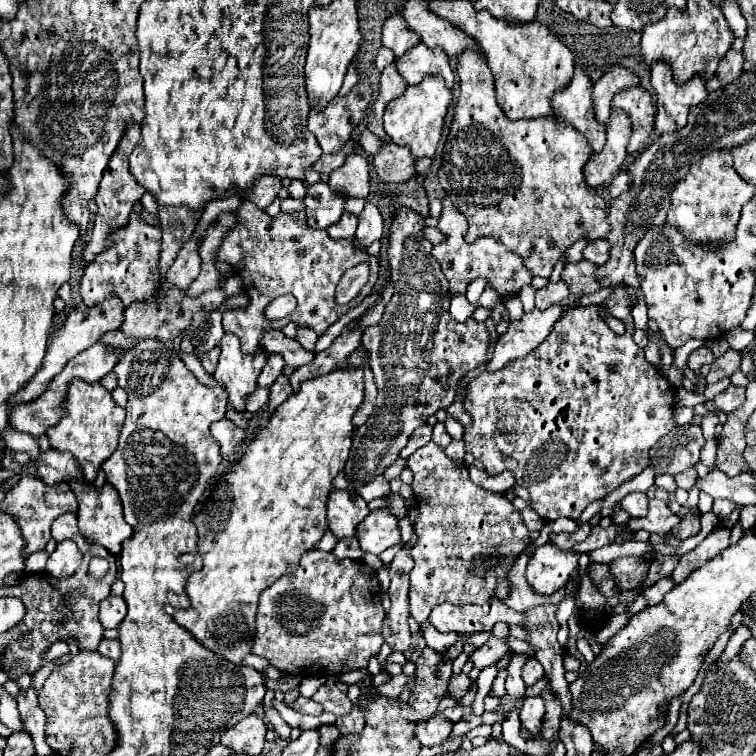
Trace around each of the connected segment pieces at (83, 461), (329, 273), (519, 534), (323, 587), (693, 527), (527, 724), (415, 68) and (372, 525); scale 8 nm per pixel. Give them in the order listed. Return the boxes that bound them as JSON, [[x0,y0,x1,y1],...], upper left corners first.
[[46,379,126,483],[216,199,378,355],[408,441,530,625],[252,549,386,677],[668,511,700,541],[520,695,544,733],[396,43,454,89],[356,507,400,555]]

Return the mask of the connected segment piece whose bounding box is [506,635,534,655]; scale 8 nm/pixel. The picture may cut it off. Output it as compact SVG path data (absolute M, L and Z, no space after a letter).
M508 635L506 637L506 645L510 645L510 649L514 651L514 653L524 653L524 655L532 655L532 647L530 647L530 643L528 641L520 641L520 639L516 639L516 637L512 637L512 635Z

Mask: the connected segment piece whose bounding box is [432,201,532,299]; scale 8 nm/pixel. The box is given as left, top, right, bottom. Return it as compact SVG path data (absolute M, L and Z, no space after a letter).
M444 201L444 207L442 207L440 219L438 219L438 229L444 233L446 241L440 245L434 245L432 255L438 259L444 275L450 283L450 287L448 287L450 299L454 295L464 295L468 285L478 277L484 277L488 281L488 287L506 299L518 295L520 289L532 281L532 273L524 267L522 257L516 257L514 253L510 253L502 243L494 241L492 237L482 237L482 239L476 239L474 243L466 243L464 237L468 233L468 221L452 205L452 201Z

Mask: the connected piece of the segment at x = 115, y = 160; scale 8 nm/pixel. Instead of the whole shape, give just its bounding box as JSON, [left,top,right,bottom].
[84,123,146,263]

